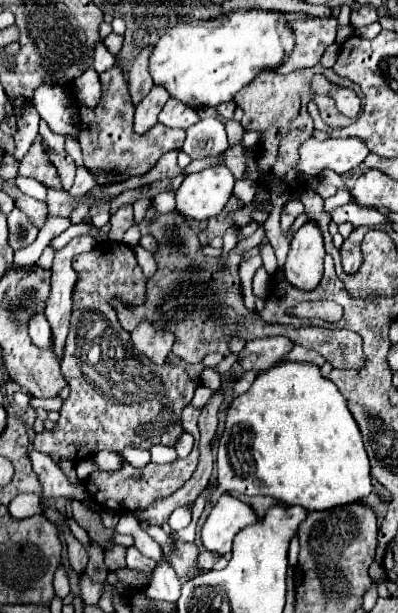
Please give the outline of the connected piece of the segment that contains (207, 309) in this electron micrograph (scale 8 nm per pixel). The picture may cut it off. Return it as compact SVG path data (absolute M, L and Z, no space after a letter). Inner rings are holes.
M157 213L149 221L149 233L157 241L157 251L153 253L157 271L147 281L147 297L143 307L117 305L117 317L125 331L131 331L131 325L139 325L143 321L151 323L157 331L169 331L175 335L175 343L171 353L181 357L187 363L201 363L209 353L229 355L229 343L233 337L241 337L251 341L255 337L275 337L285 335L297 345L313 349L321 353L333 367L339 369L363 369L363 341L357 333L345 329L323 329L323 327L293 327L293 325L267 325L257 311L249 311L243 303L243 289L237 275L237 267L247 251L261 243L263 229L259 229L253 237L243 239L237 247L227 255L227 263L219 263L221 257L203 255L203 247L197 239L197 233L189 225L185 217L179 213ZM345 347L345 353L339 351Z

